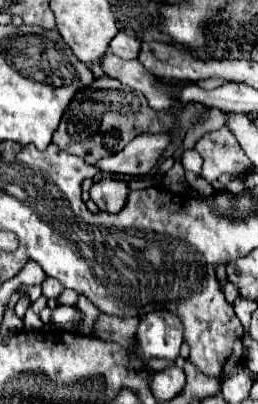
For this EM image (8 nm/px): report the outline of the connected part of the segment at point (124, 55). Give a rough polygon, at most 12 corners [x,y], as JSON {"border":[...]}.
{"border":[[117,33],[109,51],[121,59],[137,59],[141,43]]}

